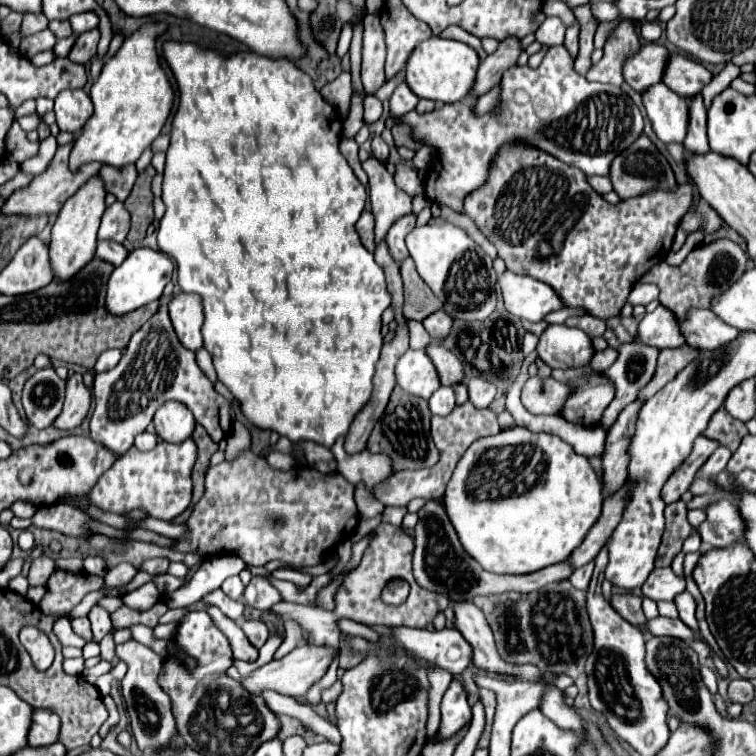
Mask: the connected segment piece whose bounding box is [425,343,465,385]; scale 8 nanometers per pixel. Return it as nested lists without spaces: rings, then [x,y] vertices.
[[[431,343],[425,351],[431,357],[433,365],[437,365],[437,373],[441,377],[441,385],[457,385],[457,383],[465,381],[463,365],[449,349],[445,349],[439,343]]]

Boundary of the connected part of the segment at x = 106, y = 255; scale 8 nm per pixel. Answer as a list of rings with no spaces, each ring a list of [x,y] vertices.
[[[99,239],[99,241],[97,241],[97,255],[103,257],[105,261],[111,261],[111,263],[117,267],[117,265],[121,265],[121,263],[125,261],[127,249],[125,249],[121,243]]]

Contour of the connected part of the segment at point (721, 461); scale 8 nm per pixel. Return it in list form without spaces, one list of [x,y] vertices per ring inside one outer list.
[[[719,445],[719,449],[713,451],[713,455],[705,461],[705,465],[699,469],[697,477],[713,477],[717,473],[721,473],[727,467],[727,461],[731,459],[731,451],[725,445]]]

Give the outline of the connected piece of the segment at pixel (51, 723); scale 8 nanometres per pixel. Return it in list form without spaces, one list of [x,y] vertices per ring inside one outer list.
[[[35,709],[31,715],[31,727],[27,733],[27,745],[43,747],[59,739],[59,717],[51,711]]]

